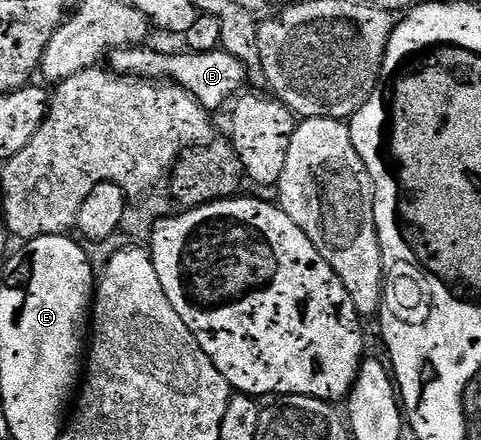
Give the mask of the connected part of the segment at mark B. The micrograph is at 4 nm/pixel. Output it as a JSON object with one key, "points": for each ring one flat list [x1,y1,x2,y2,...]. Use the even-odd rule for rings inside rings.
{"points":[[149,47,115,48,107,57,108,67,119,76,136,76,139,80,158,82,170,80,188,90,211,114,216,113,216,108,223,107,225,103,228,105,242,91,240,88,246,87,247,70,235,56,227,54,224,50,215,52,180,50,181,52,173,52,168,56,165,52,156,52]]}

